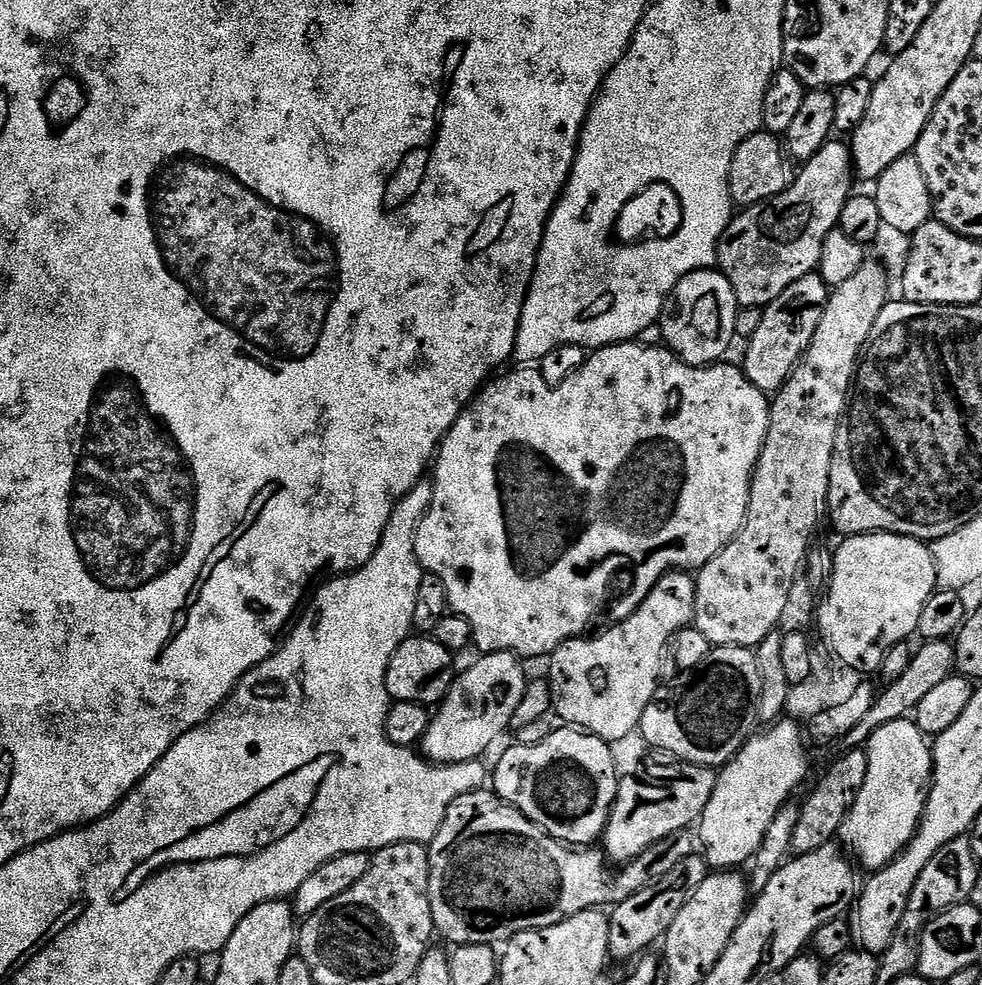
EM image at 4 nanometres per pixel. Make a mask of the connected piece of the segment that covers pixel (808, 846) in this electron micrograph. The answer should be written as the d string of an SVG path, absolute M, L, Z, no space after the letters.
M863 747L849 748L824 772L824 777L816 784L816 789L808 796L808 801L800 804L798 826L794 829L792 852L798 856L805 856L816 852L822 846L833 843L837 839L848 811L854 806L858 798L858 790L862 790L862 782L866 780L866 766L868 753Z

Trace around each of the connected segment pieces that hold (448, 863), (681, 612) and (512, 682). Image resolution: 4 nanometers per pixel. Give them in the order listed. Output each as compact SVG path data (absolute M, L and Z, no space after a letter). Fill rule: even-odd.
M495 791L467 792L453 802L450 810L446 810L446 818L438 834L427 845L432 927L439 935L441 932L452 946L503 945L514 938L514 934L554 926L587 908L615 906L626 902L630 894L638 894L638 890L654 886L654 882L666 878L666 874L670 874L670 870L674 870L674 866L682 862L682 858L693 855L692 840L694 844L691 831L675 832L647 848L636 860L616 870L620 872L612 872L613 865L599 847L563 844L514 806L507 804Z
M673 570L659 580L650 590L650 594L640 603L635 612L623 617L613 628L605 630L593 640L577 638L567 640L550 657L552 665L546 673L552 685L552 707L555 715L561 716L565 725L590 732L592 735L609 742L626 738L626 734L637 731L646 706L661 687L664 670L664 655L668 652L668 643L676 633L689 627L696 619L696 581L687 571Z
M489 652L479 658L453 679L450 690L429 719L422 752L433 764L480 760L483 752L504 731L509 731L514 710L518 710L522 694L526 694L530 676L524 673L521 657L515 652Z

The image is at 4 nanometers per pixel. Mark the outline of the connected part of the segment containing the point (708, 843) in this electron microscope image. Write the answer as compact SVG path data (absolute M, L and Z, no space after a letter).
M784 718L763 730L740 747L740 751L719 769L714 794L700 815L698 840L704 843L702 855L716 870L736 870L756 855L774 814L793 799L792 791L808 772L808 752L804 749L806 732L795 719Z

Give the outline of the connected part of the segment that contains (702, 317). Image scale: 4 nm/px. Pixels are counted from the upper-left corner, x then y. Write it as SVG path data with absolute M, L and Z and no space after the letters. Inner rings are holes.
M719 270L691 272L690 275L681 278L678 286L674 286L674 290L668 295L668 301L664 304L664 313L661 314L658 321L658 328L664 331L665 341L663 340L663 343L671 351L675 352L680 359L686 361L687 364L707 366L723 361L727 357L724 355L727 354L732 340L735 341L737 339L737 311L738 305L734 290L730 286L730 282Z

